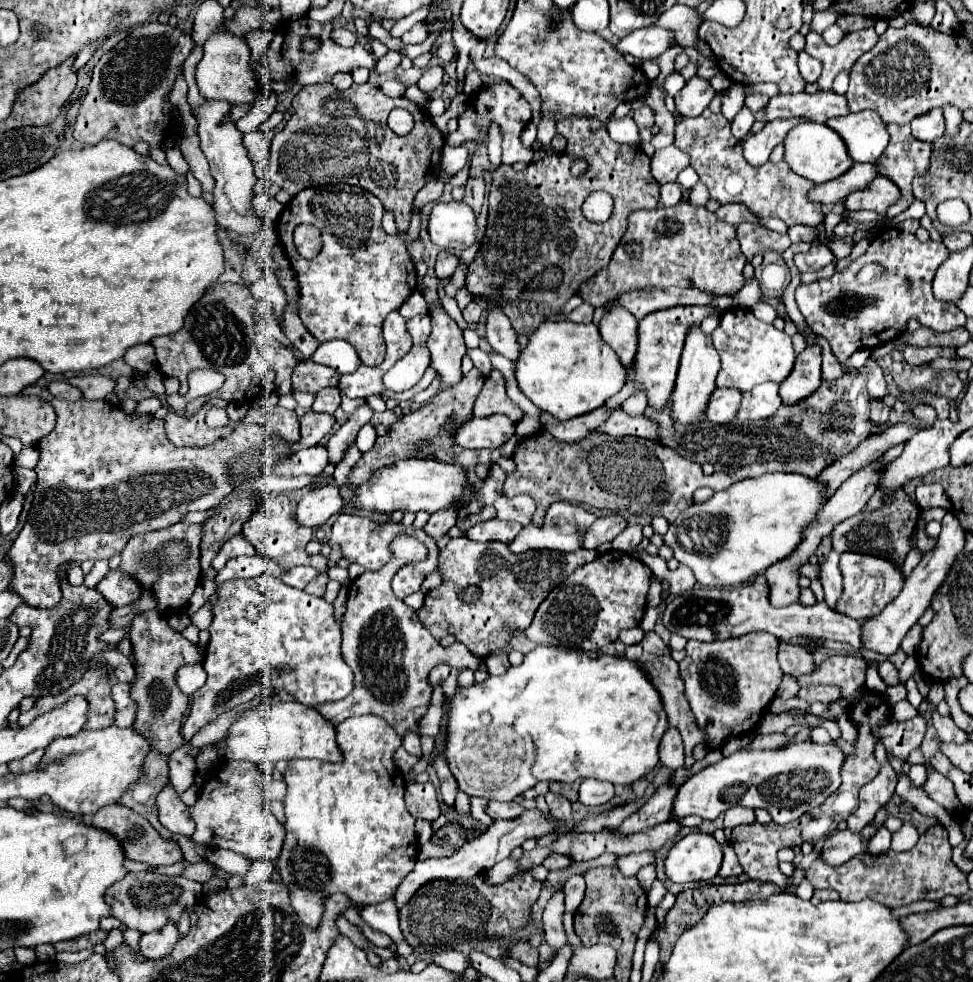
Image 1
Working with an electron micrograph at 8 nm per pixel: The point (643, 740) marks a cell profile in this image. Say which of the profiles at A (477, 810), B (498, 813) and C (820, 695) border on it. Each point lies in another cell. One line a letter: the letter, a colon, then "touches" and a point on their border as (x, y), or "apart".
A: touches (480, 796)
B: touches (501, 801)
C: apart

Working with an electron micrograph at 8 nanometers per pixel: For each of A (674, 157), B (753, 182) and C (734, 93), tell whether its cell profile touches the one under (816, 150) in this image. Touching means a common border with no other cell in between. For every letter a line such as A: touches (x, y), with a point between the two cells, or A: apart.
A: apart
B: touches (798, 173)
C: apart

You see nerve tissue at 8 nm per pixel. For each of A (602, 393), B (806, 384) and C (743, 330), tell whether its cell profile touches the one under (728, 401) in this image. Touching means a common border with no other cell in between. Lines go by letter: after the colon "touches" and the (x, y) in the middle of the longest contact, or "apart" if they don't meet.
A: apart
B: apart
C: touches (731, 387)

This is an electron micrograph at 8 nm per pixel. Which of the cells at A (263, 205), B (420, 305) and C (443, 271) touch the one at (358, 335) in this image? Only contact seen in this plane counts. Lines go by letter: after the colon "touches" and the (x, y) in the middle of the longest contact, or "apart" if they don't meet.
A: touches (280, 213)
B: touches (406, 299)
C: apart

